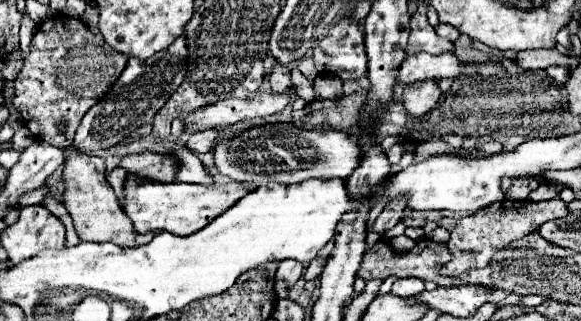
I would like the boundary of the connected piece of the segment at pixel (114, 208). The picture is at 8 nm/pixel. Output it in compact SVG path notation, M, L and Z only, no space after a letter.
M72 147L66 149L66 155L68 155L66 163L64 163L66 191L62 195L62 203L74 221L80 241L94 241L94 243L108 241L108 243L116 243L122 247L138 247L132 221L122 211L118 197L114 195L114 189L106 181L104 161L98 157L90 157L80 151L74 151Z

